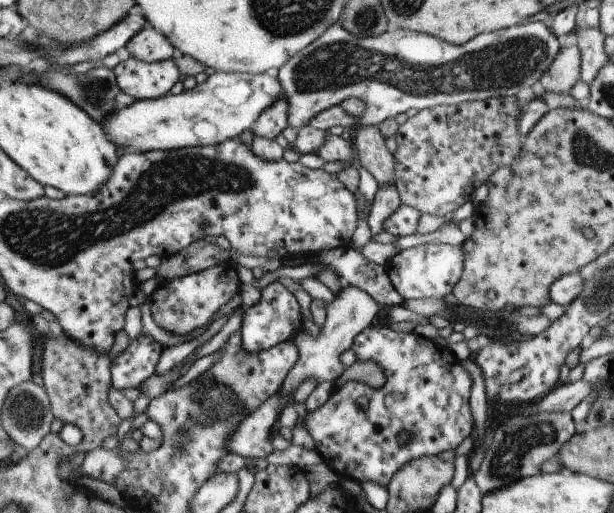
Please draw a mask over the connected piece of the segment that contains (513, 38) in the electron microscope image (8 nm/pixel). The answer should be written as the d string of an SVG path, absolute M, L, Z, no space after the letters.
M338 21L334 25L331 25L318 39L315 39L310 46L305 47L299 54L291 57L289 62L279 67L278 78L283 84L285 93L289 97L289 126L294 127L297 131L301 127L309 125L309 121L315 118L316 114L328 108L340 106L342 102L346 102L349 98L360 98L366 107L358 119L358 124L361 128L369 125L380 125L386 119L394 118L396 115L402 115L402 113L406 113L410 109L416 109L418 112L421 112L422 110L439 105L460 105L461 103L472 100L487 100L502 96L516 97L522 87L531 87L533 89L540 87L543 75L550 69L552 62L555 61L560 51L558 36L551 30L550 23L542 21L528 23L528 25L522 25L522 27L518 25L514 29L504 29L504 31L490 33L490 35L478 35L476 39L472 39L470 43L464 43L464 45L452 45L452 43L448 43L444 39L436 39L434 35L424 35L424 33L418 33L418 31L406 31L406 29L400 29L400 27L390 27L390 29L380 35L360 37L348 31L348 28L345 28Z

